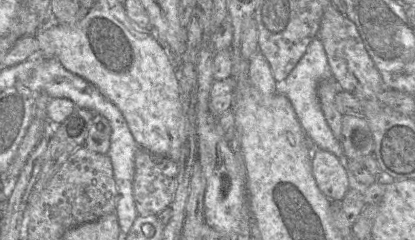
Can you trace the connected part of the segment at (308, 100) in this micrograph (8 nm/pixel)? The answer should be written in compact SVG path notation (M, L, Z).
M316 37L309 43L305 53L286 79L283 82L279 82L279 84L281 85L281 92L289 99L304 133L315 145L315 149L329 151L345 162L341 142L339 138L334 136L326 122L317 95L319 83L330 78L332 78L332 73L324 46L319 37Z

